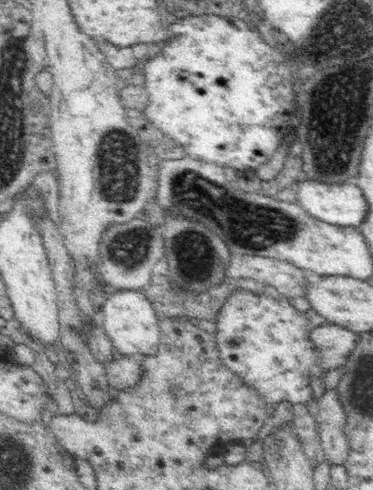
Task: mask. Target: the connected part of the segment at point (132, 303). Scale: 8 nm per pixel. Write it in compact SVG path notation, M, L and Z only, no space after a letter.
M118 289L116 293L109 294L106 303L101 306L99 324L103 325L116 353L136 358L156 354L156 347L161 344L160 318L146 295L145 290Z

